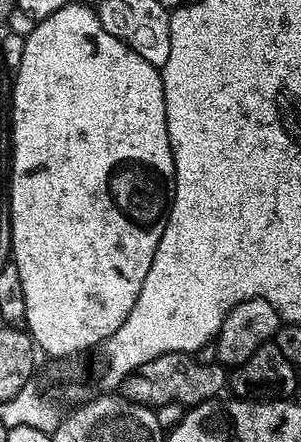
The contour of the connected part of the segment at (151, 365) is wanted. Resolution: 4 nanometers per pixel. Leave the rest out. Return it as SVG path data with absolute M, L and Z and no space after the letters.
M165 353L160 355L122 380L120 386L121 396L126 397L129 401L135 401L137 405L151 407L159 407L158 405L193 407L201 401L217 398L221 394L218 392L227 388L227 370L221 364L205 365L204 362L197 361L198 359L197 356L188 353Z

